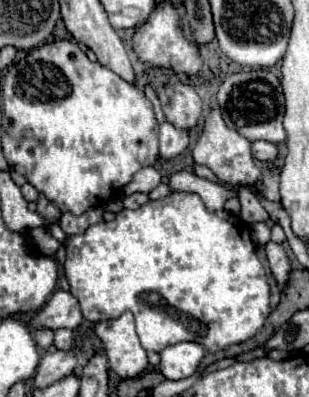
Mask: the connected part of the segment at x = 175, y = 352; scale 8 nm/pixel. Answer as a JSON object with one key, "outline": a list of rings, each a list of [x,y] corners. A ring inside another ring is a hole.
{"outline":[[[177,343],[161,351],[161,373],[169,381],[179,381],[191,377],[201,363],[205,351],[197,343]]]}

